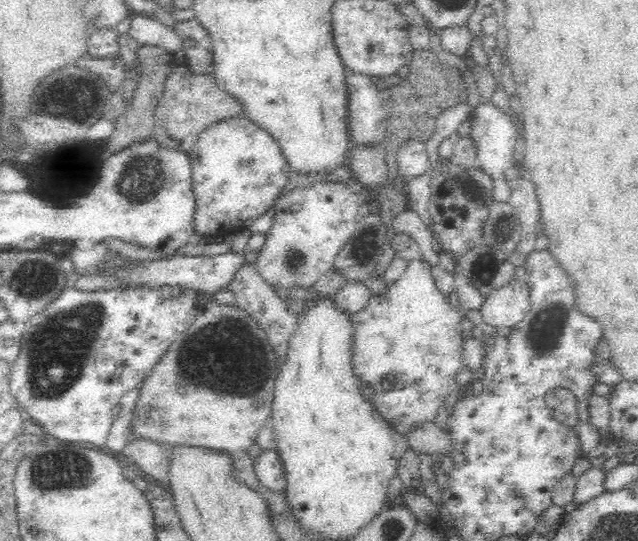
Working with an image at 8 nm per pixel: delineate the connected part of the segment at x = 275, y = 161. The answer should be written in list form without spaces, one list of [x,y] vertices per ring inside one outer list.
[[[246,114],[210,122],[189,152],[197,198],[198,235],[229,235],[237,227],[249,228],[255,219],[272,209],[288,181],[296,175],[277,138]]]

